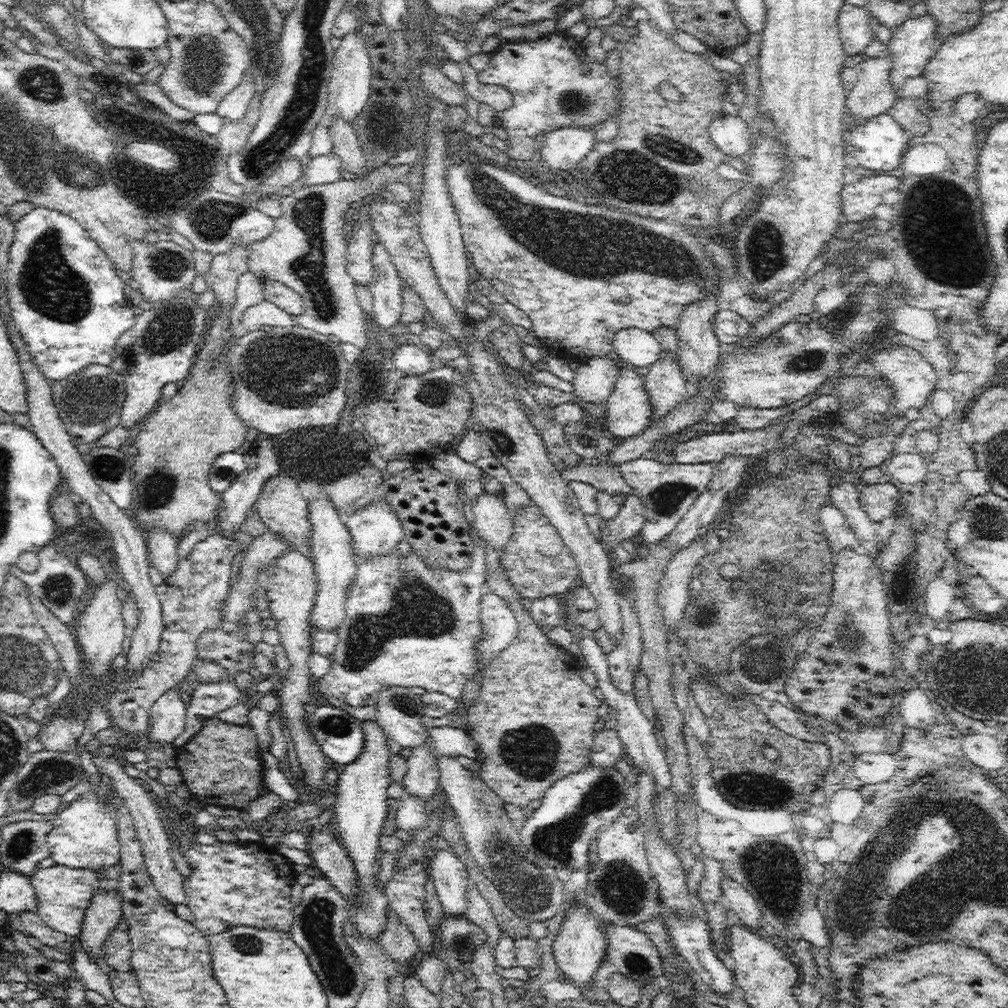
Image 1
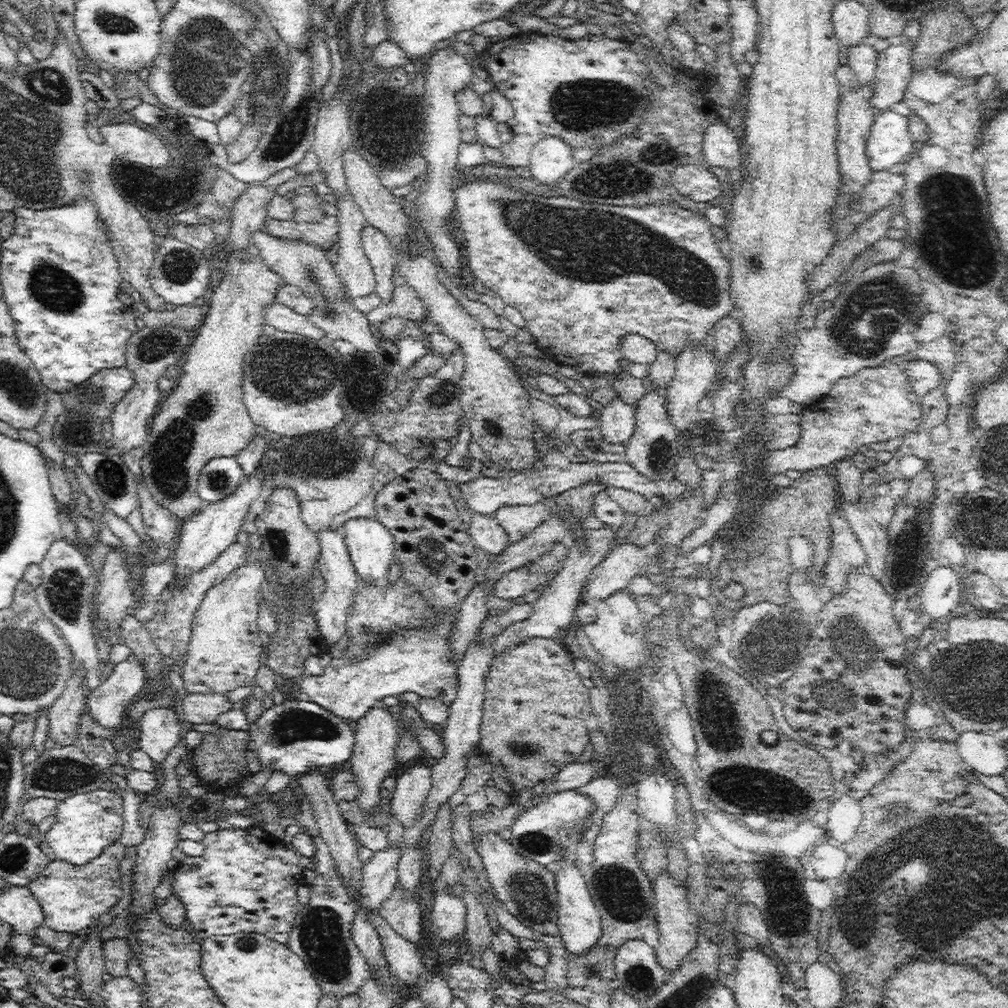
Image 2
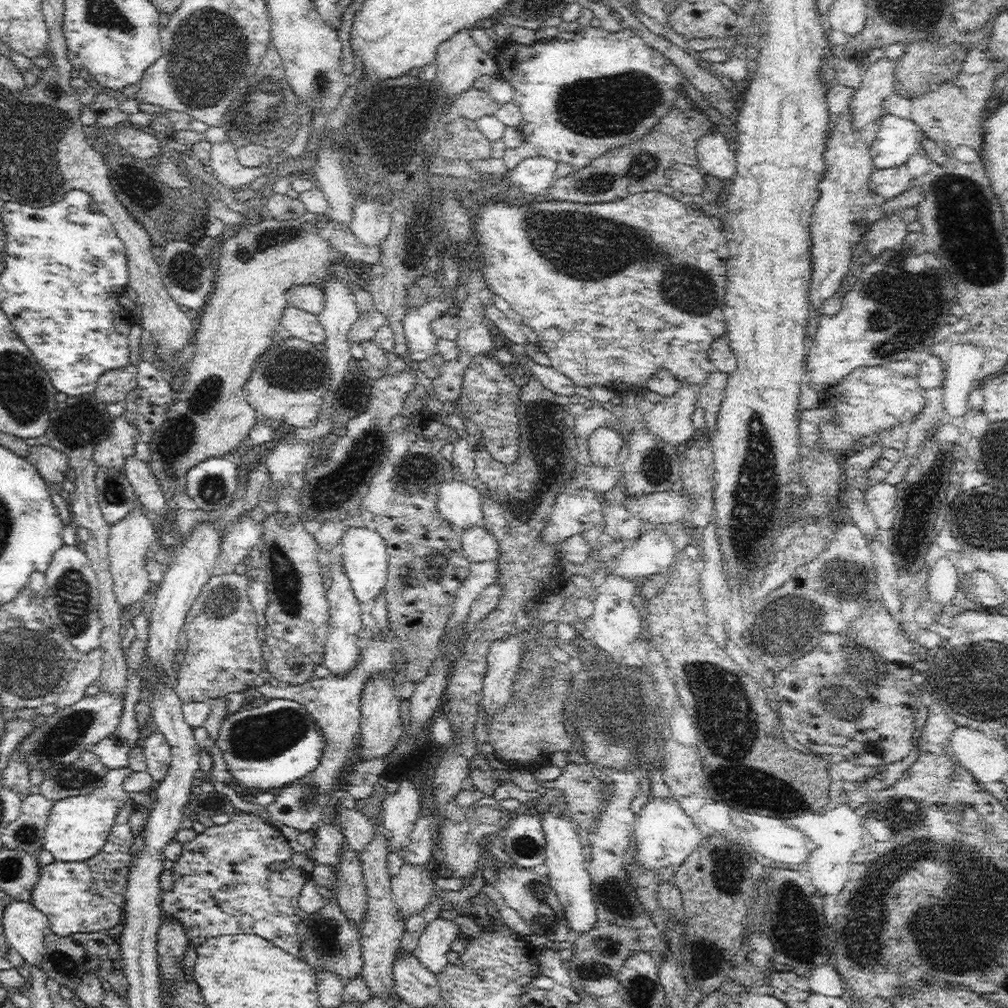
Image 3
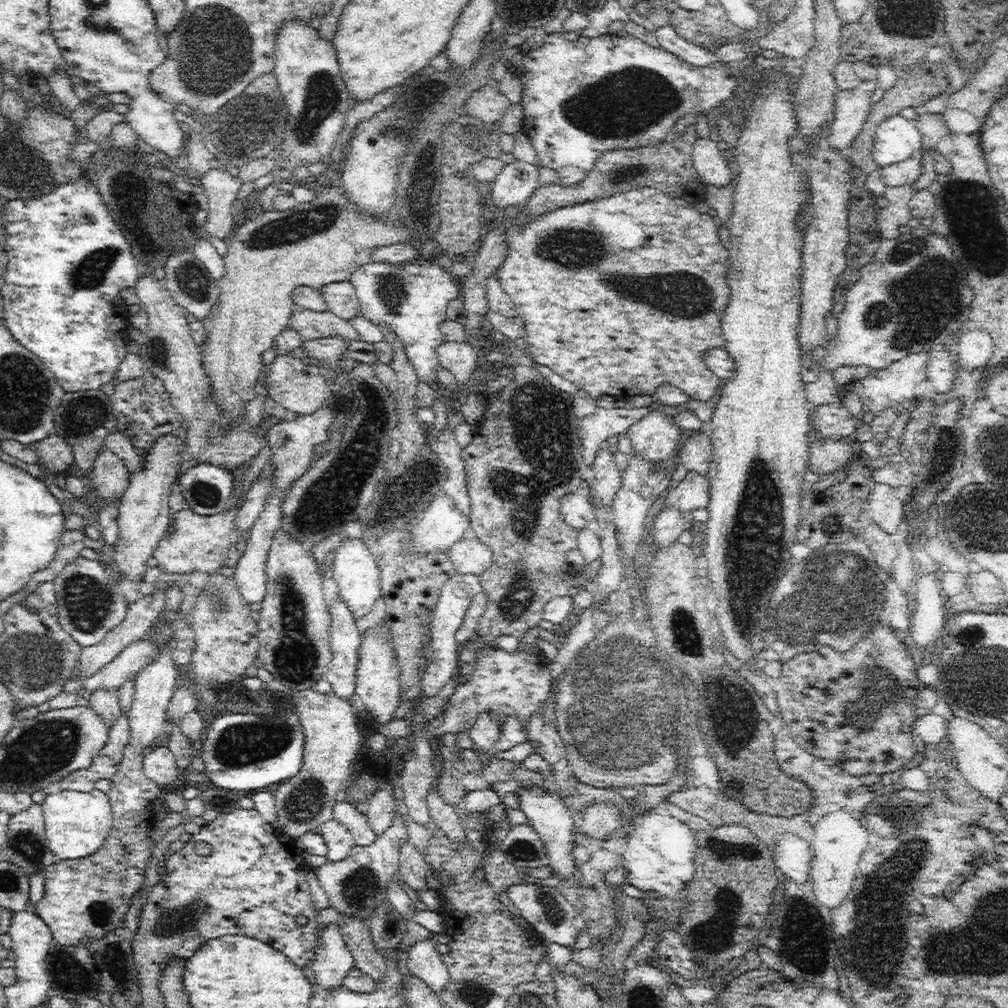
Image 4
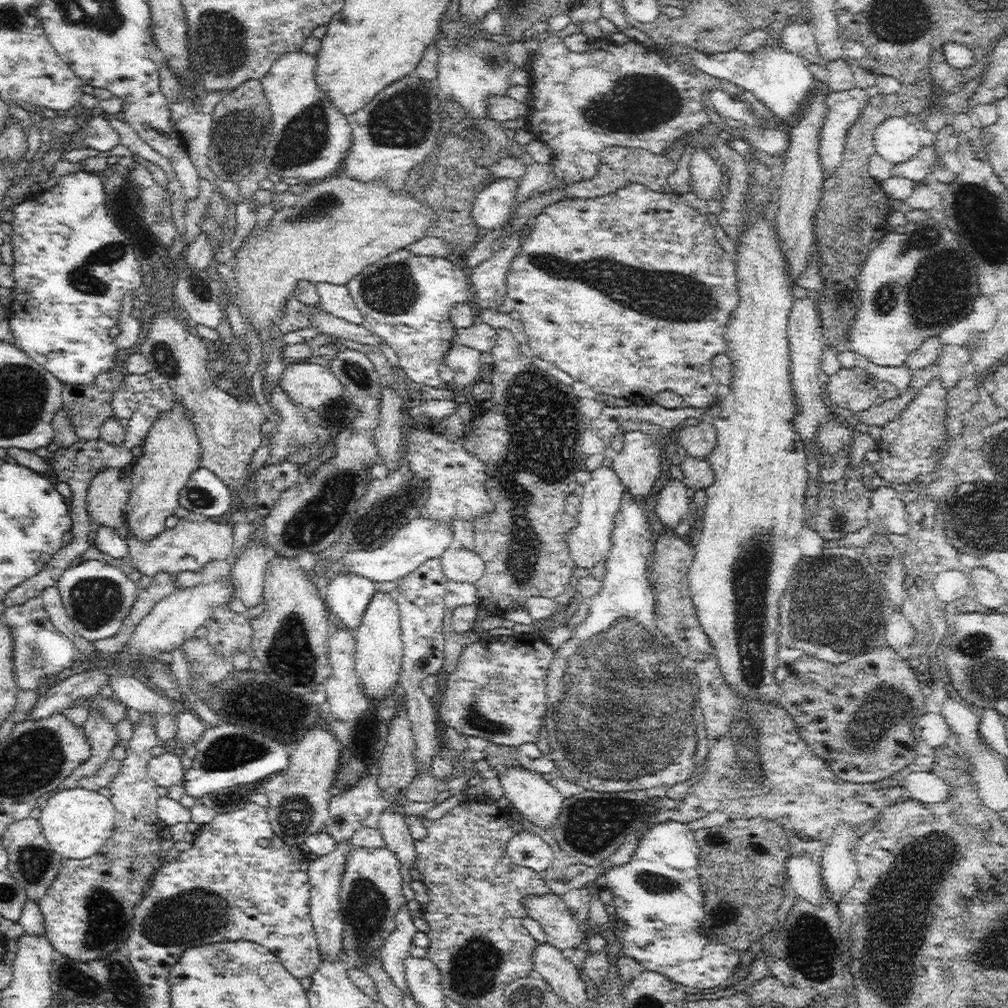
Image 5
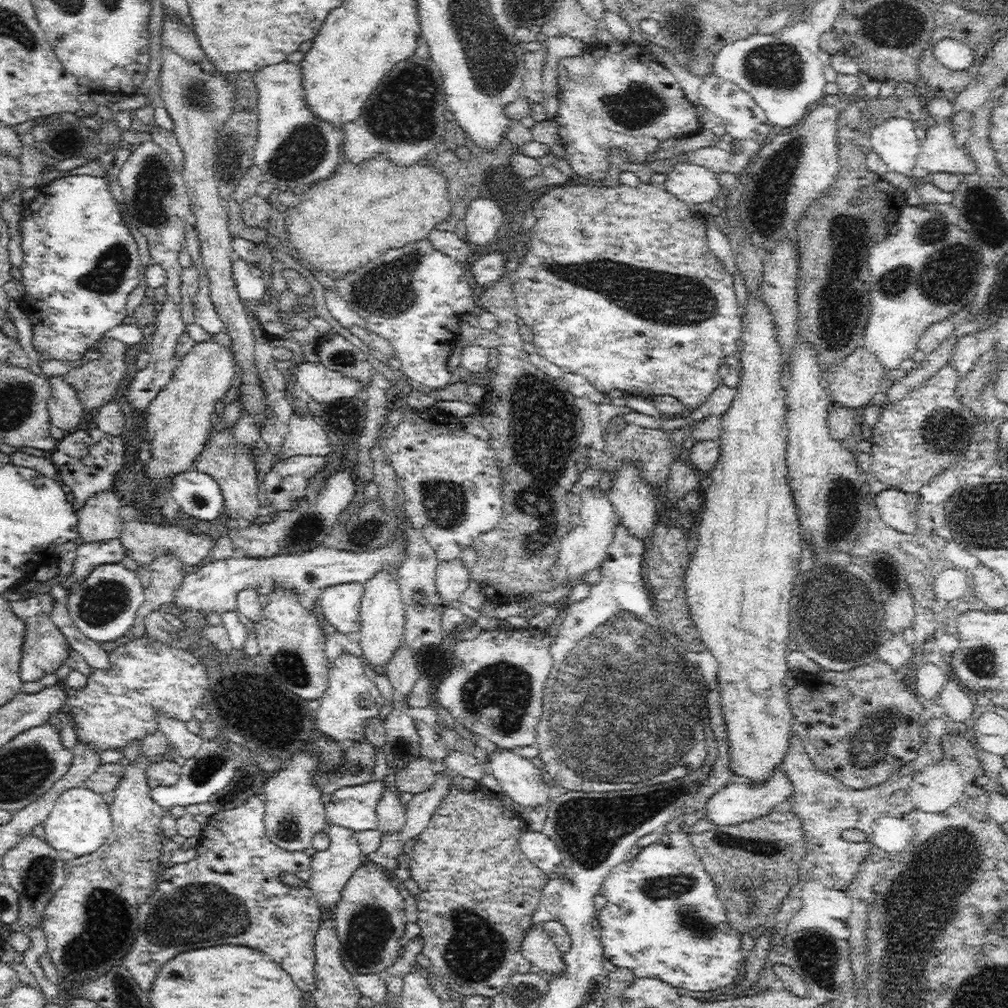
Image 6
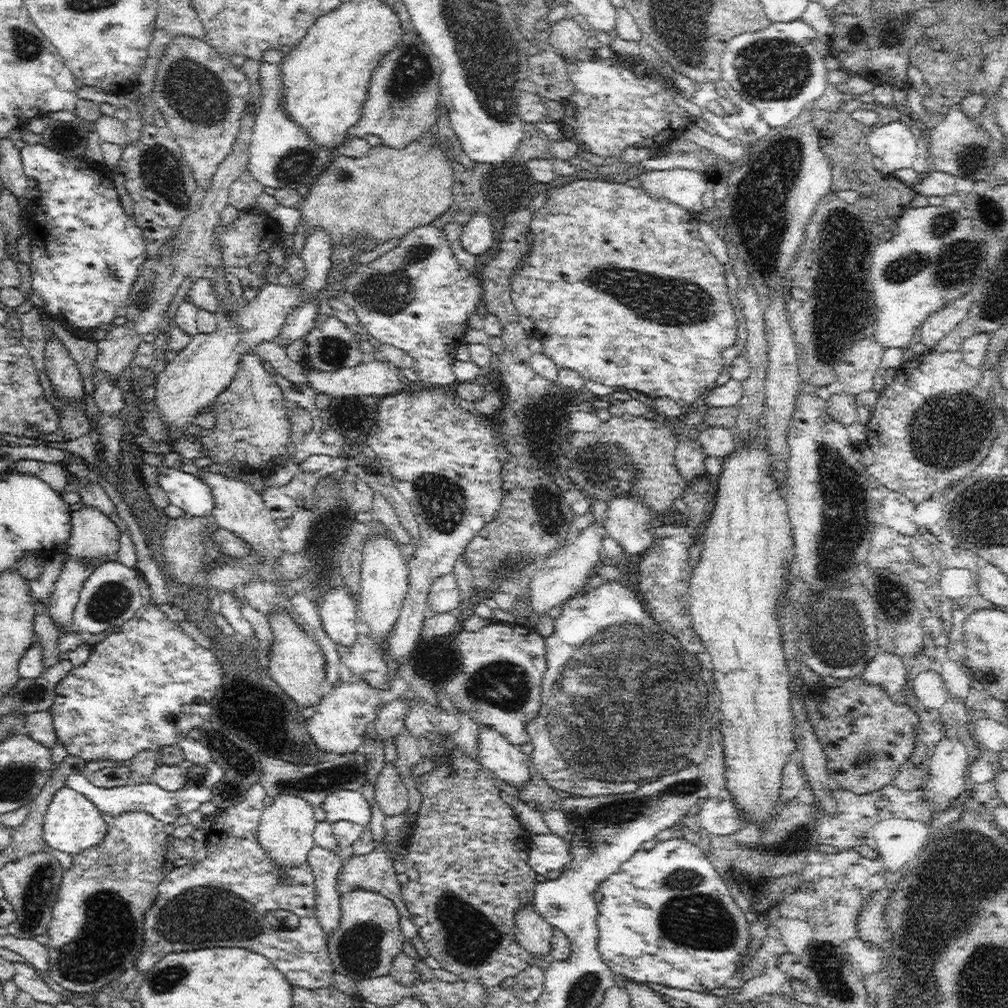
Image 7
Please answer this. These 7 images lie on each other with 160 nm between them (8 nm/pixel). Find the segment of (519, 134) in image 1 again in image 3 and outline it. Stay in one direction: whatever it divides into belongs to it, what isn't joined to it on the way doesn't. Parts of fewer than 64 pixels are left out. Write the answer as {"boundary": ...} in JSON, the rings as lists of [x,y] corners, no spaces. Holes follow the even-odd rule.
{"boundary":[[[590,25],[576,33],[572,40],[552,38],[531,45],[509,41],[498,44],[496,48],[497,76],[512,85],[511,101],[520,109],[522,122],[518,129],[524,133],[522,146],[506,150],[503,156],[507,170],[516,168],[526,157],[542,155],[557,163],[566,162],[577,171],[612,148],[642,140],[674,107],[678,95],[686,96],[682,85],[685,77],[680,70],[630,29],[607,32]]]}

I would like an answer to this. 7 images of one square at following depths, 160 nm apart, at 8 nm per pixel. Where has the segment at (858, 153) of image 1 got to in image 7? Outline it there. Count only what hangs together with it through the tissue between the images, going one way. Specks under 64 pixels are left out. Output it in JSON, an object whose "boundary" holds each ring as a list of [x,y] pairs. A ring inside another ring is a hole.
{"boundary":[[[898,119],[890,120],[889,124],[878,128],[876,133],[866,133],[866,138],[872,142],[869,148],[872,154],[876,154],[878,158],[882,158],[882,162],[886,166],[890,166],[892,170],[900,170],[900,168],[910,168],[914,162],[914,154],[916,154],[916,138],[911,132],[911,128],[902,124]]]}

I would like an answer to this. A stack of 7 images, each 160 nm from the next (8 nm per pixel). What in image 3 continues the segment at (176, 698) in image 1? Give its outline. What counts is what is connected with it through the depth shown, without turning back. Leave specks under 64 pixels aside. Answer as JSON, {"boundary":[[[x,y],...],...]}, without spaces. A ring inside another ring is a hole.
{"boundary":[[[158,730],[151,733],[145,740],[143,752],[147,763],[146,771],[154,780],[160,782],[171,764],[171,748],[164,734]]]}

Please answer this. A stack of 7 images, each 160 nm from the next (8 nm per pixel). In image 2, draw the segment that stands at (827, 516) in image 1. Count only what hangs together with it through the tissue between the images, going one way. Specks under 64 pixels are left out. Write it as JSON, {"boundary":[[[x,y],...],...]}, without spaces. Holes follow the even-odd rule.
{"boundary":[[[839,511],[832,512],[829,521],[832,526],[830,558],[822,572],[822,582],[824,588],[831,588],[838,596],[846,590],[849,574],[865,566],[866,553],[854,528]]]}

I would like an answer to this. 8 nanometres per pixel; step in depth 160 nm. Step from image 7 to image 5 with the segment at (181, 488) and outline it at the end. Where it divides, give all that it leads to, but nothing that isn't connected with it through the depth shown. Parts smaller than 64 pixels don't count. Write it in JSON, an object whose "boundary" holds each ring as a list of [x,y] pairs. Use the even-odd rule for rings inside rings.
{"boundary":[[[200,467],[190,476],[179,495],[180,507],[207,517],[218,517],[230,510],[229,489],[211,472]]]}

